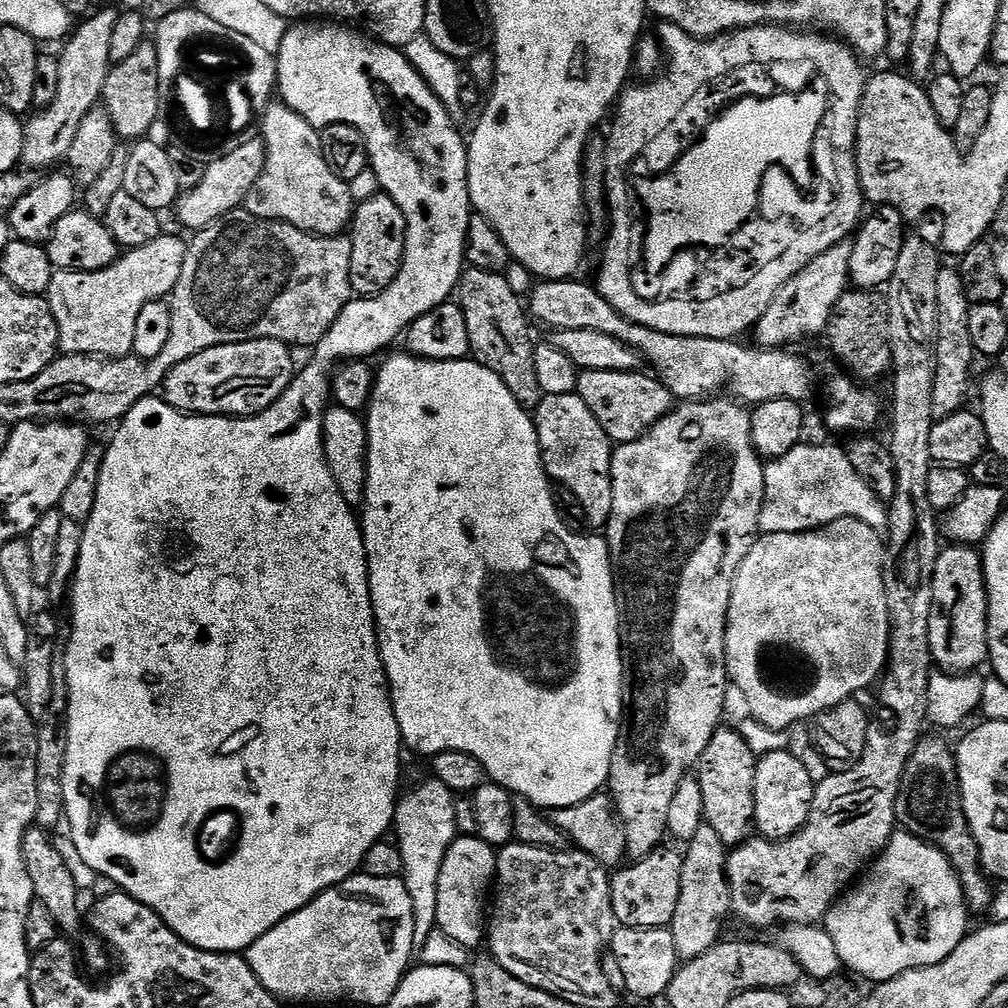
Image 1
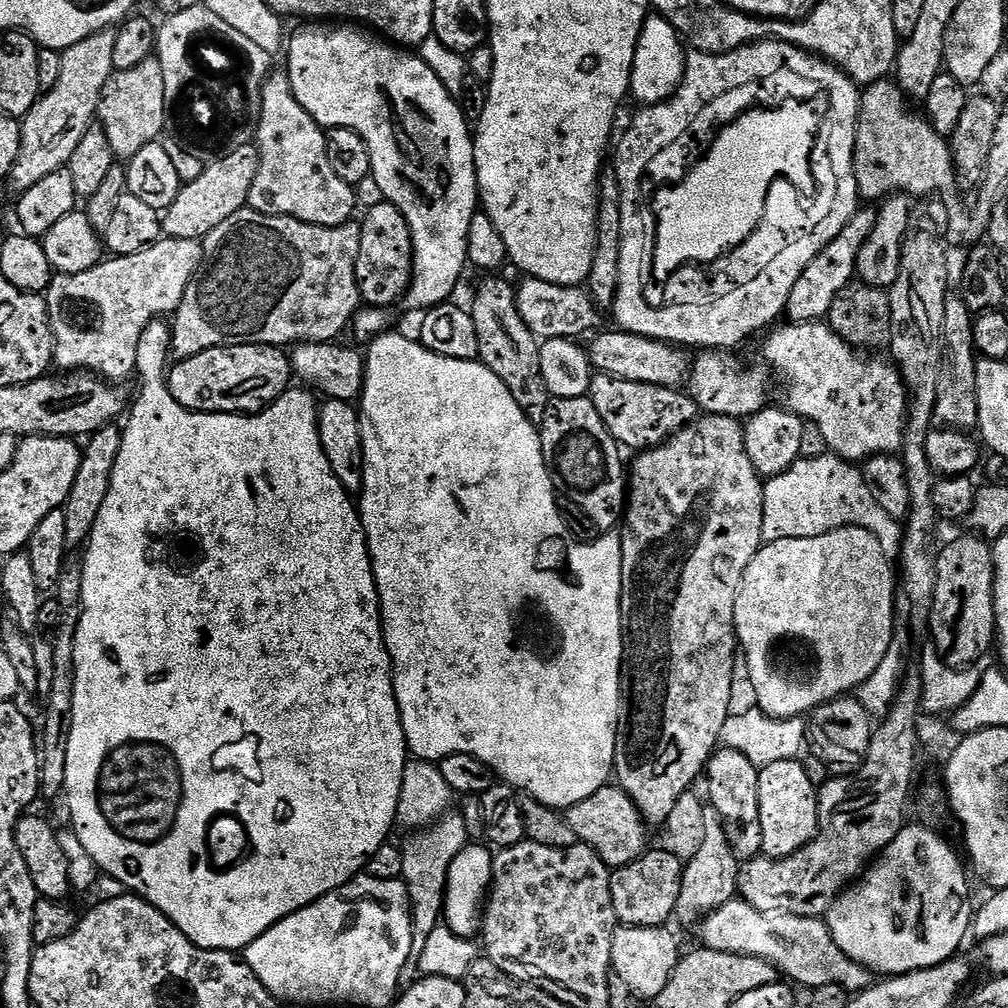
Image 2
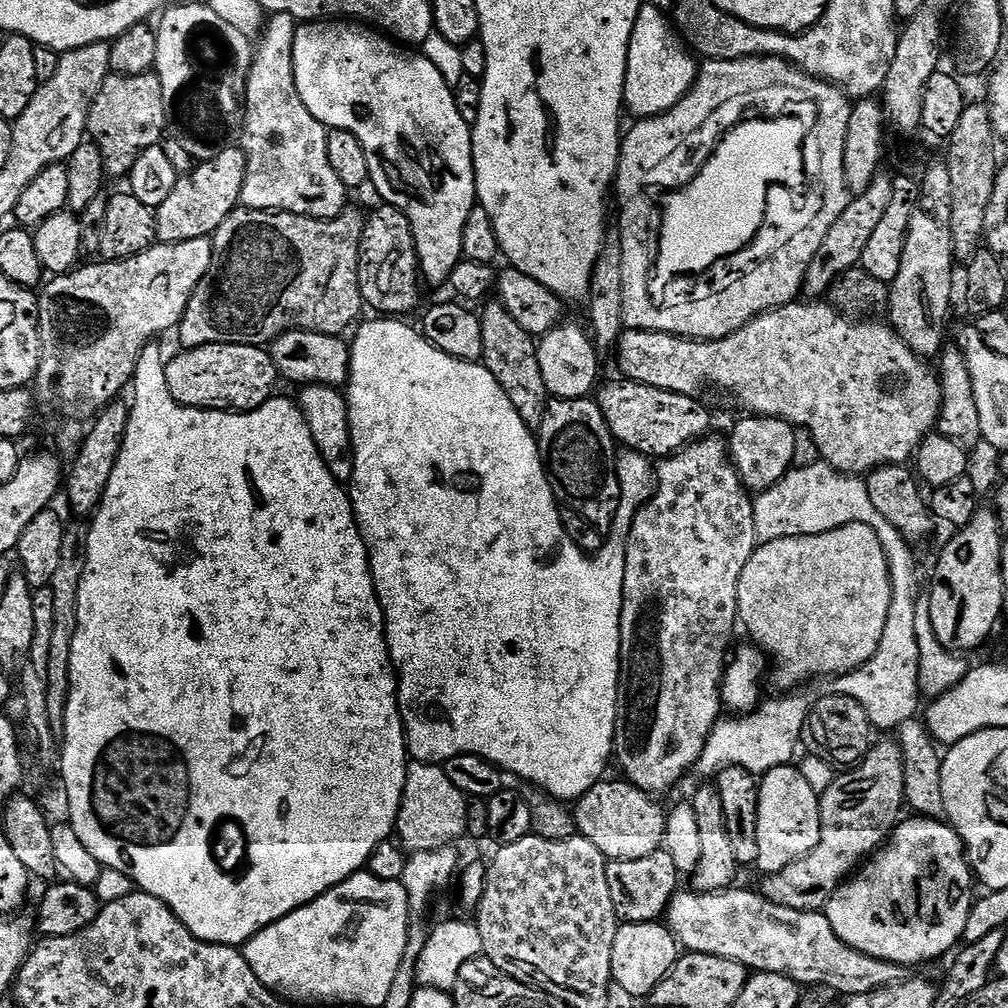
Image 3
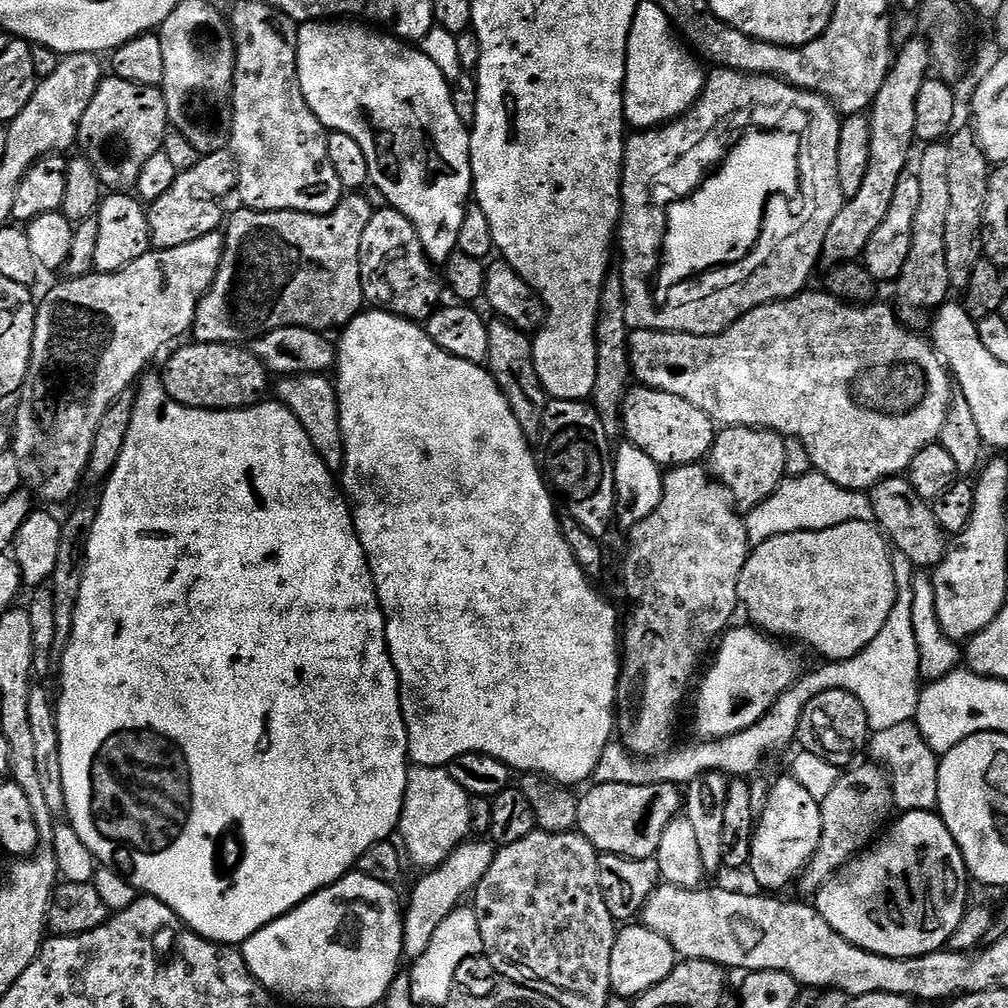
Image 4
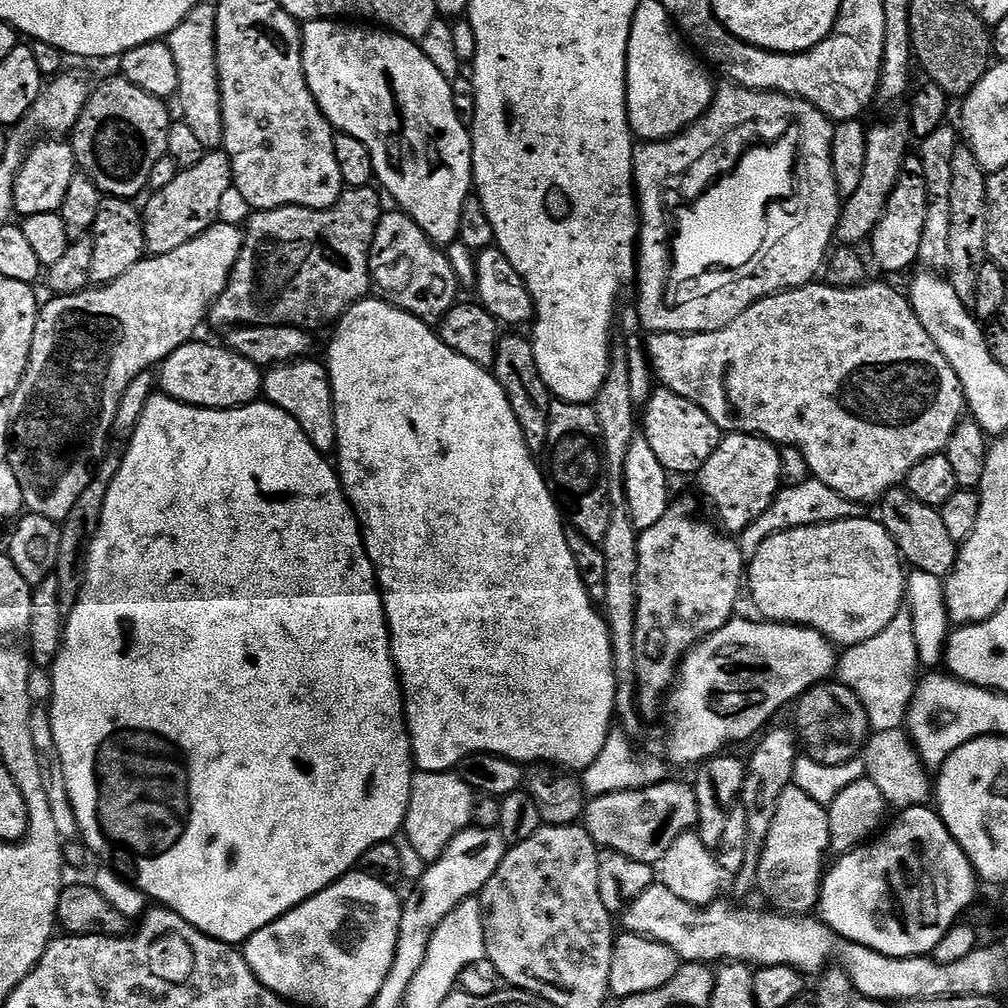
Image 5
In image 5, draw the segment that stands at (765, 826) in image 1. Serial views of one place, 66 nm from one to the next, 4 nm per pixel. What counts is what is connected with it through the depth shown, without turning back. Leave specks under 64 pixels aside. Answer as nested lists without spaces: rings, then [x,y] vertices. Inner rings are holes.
[[[795,786],[782,790],[774,808],[776,813],[772,816],[764,849],[756,864],[756,884],[775,911],[803,916],[811,913],[820,902],[820,886],[826,871],[824,855],[830,852],[828,810],[810,798],[805,790]]]

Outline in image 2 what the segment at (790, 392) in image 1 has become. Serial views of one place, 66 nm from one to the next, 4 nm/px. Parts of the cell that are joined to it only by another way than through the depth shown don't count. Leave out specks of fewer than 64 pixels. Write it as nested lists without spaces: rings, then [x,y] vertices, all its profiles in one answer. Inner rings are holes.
[[[529,276],[520,280],[516,288],[516,301],[518,310],[522,314],[522,322],[526,322],[530,334],[534,334],[536,339],[541,342],[572,340],[580,338],[576,336],[584,335],[587,337],[593,330],[601,327],[601,309],[597,307],[587,287],[584,286],[575,288],[558,286],[554,282],[542,282],[538,278]],[[700,350],[695,353],[694,359],[690,364],[690,371],[686,377],[686,392],[687,395],[691,396],[692,400],[696,403],[697,409],[701,413],[707,414],[709,416],[735,416],[737,418],[747,418],[755,414],[755,412],[761,412],[762,409],[769,407],[770,400],[768,400],[768,395],[772,392],[772,380],[774,384],[774,376],[771,371],[763,363],[752,364],[747,368],[738,357],[734,356],[731,351],[728,350]]]

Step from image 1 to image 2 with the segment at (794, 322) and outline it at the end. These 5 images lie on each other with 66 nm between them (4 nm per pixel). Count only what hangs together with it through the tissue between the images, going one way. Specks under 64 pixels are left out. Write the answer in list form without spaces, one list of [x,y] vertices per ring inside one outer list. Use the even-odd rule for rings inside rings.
[[[872,206],[861,207],[842,226],[842,232],[838,238],[827,241],[821,247],[820,253],[812,262],[803,270],[798,282],[795,282],[793,289],[790,290],[786,316],[789,321],[803,322],[805,320],[823,321],[827,317],[830,306],[834,306],[834,298],[838,298],[838,293],[847,284],[853,283],[856,276],[856,263],[858,254],[862,254],[862,246],[866,246],[866,238],[870,238],[874,230],[877,209]]]

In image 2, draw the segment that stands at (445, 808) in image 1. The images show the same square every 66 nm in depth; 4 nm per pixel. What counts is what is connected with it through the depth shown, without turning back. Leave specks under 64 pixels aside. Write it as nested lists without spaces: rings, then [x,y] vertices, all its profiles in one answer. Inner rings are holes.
[[[448,812],[436,823],[411,833],[402,846],[403,874],[401,879],[407,886],[408,900],[412,908],[412,934],[410,955],[399,975],[401,987],[411,987],[419,979],[420,962],[427,939],[440,926],[443,917],[444,897],[450,882],[452,867],[460,852],[469,843],[464,820],[458,812]]]

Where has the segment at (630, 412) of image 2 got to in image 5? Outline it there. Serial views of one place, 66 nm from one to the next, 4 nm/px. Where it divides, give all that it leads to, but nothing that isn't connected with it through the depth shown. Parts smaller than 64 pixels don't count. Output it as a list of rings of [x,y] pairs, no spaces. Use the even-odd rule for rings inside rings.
[[[660,386],[653,391],[642,405],[642,412],[642,433],[654,450],[655,457],[669,474],[677,472],[680,476],[688,476],[691,472],[692,475],[699,473],[706,458],[710,458],[710,454],[714,454],[720,445],[722,433],[710,414],[666,387]]]

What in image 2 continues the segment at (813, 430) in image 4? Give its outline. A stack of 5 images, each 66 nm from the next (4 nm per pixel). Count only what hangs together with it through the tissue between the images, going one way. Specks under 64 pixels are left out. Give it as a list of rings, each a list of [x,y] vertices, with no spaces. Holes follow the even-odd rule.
[[[784,322],[781,328],[778,327],[767,333],[763,359],[778,377],[779,383],[780,380],[784,383],[788,391],[786,404],[791,412],[805,421],[816,423],[822,430],[827,451],[849,462],[863,462],[869,456],[899,453],[904,446],[904,427],[908,425],[908,390],[895,363],[879,360],[876,357],[879,355],[865,354],[853,348],[824,322]],[[636,330],[631,332],[604,331],[597,331],[591,337],[592,348],[587,349],[588,359],[591,360],[593,369],[597,373],[617,376],[626,382],[657,384],[663,388],[679,389],[685,383],[690,371],[690,356],[683,347],[668,344],[664,340],[651,340]]]

